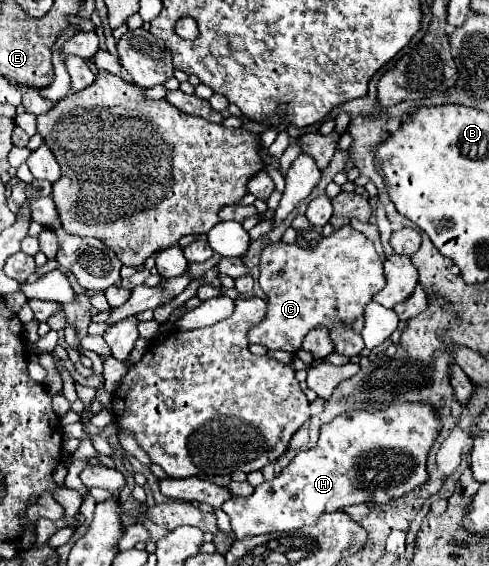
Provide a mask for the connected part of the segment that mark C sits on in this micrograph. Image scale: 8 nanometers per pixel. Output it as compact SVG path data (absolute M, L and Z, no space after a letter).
M345 225L341 231L333 231L329 237L323 237L313 249L301 249L299 245L285 245L283 241L267 245L261 253L261 275L259 285L267 297L267 315L265 319L249 331L251 343L261 343L269 349L283 349L297 353L301 349L303 337L317 325L325 325L331 331L334 350L347 357L355 357L365 348L363 339L351 329L351 321L363 315L365 305L385 287L383 261L379 259L373 243L351 225Z

